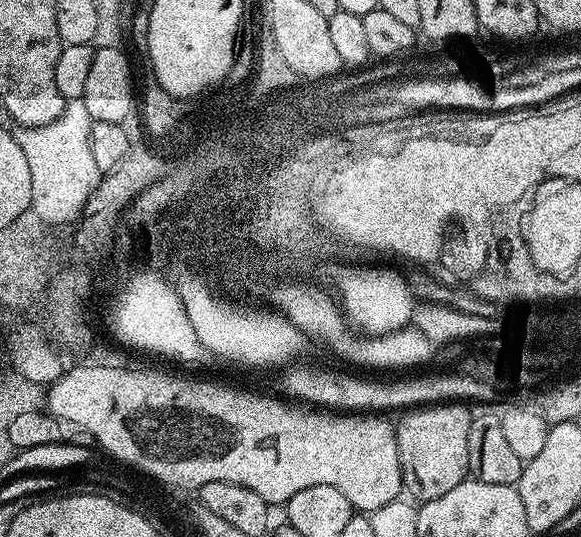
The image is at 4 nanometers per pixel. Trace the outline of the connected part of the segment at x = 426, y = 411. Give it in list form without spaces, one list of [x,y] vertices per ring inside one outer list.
[[[420,405],[407,409],[401,415],[403,418],[397,419],[396,433],[402,469],[402,488],[415,503],[436,500],[436,496],[444,496],[444,492],[452,492],[456,484],[467,481],[470,474],[468,432],[472,414],[462,406],[465,405]]]

